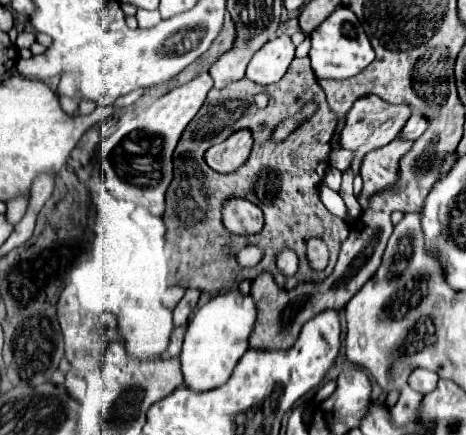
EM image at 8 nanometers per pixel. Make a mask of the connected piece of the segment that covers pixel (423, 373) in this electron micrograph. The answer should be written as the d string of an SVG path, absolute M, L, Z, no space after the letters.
M416 368L414 370L414 378L408 380L408 384L416 392L422 392L422 394L428 394L430 390L434 390L436 388L436 382L438 382L438 374L434 374L430 370L424 370L424 368Z

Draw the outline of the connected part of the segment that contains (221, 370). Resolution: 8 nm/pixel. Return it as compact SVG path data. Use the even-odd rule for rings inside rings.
M232 288L228 292L220 292L214 298L210 298L194 314L184 336L184 346L180 354L184 384L196 392L222 386L230 378L238 360L250 348L248 338L252 334L254 324L256 324L256 302L250 294L242 294L238 288Z

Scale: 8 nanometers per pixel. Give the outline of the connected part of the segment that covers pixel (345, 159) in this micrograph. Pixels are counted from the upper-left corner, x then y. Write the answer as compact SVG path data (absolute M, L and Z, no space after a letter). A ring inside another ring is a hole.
M338 148L336 152L332 150L332 154L330 154L330 164L332 164L334 168L338 168L340 172L346 172L348 166L350 166L350 162L352 162L352 152L348 152L348 150L344 150L344 148Z

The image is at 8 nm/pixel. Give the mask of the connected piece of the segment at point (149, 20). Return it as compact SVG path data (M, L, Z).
M138 10L136 12L136 20L138 20L138 26L140 28L152 28L156 26L162 18L160 18L160 12L158 10Z

